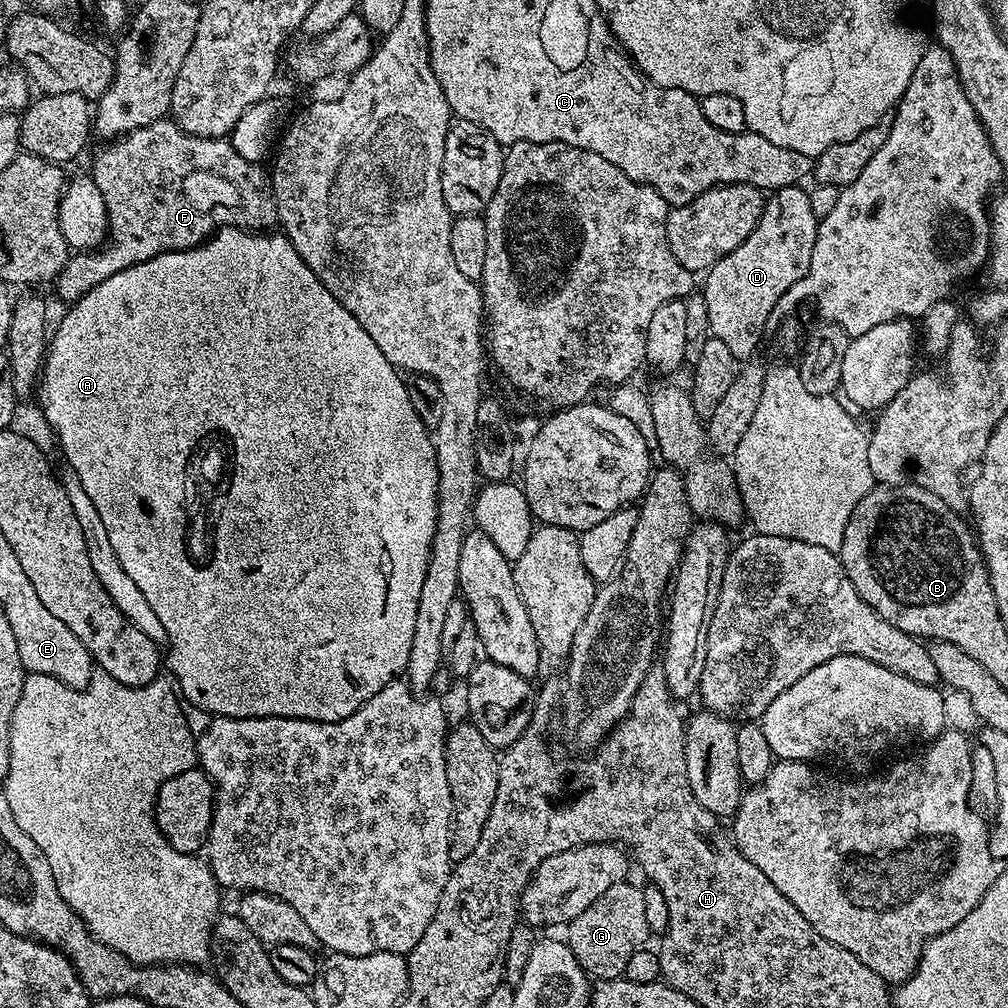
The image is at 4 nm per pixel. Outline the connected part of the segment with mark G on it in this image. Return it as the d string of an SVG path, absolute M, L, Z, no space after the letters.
M631 882L610 886L600 898L594 898L594 902L590 902L590 906L586 906L578 918L566 925L566 932L567 946L584 967L585 973L600 976L596 978L619 977L626 962L630 962L630 954L634 954L643 941L640 939L649 935L644 888Z

